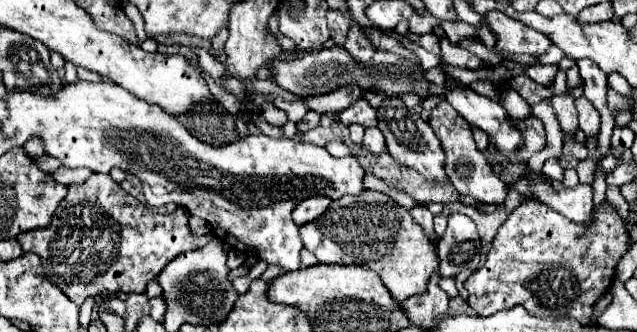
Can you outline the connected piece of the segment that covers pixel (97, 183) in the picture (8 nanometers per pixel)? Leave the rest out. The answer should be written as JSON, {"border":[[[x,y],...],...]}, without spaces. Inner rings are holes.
{"border":[[[94,173],[84,185],[68,187],[68,195],[64,197],[64,201],[60,201],[48,227],[20,233],[18,243],[24,251],[40,255],[48,281],[58,285],[70,301],[82,305],[86,297],[96,295],[100,291],[144,293],[148,281],[154,279],[156,273],[160,273],[172,259],[186,251],[204,247],[210,241],[210,235],[202,239],[192,237],[188,229],[188,217],[190,213],[184,207],[178,207],[170,215],[152,213],[150,209],[146,209],[146,205],[142,205],[136,197],[128,195],[116,181],[112,181],[110,175]]]}

